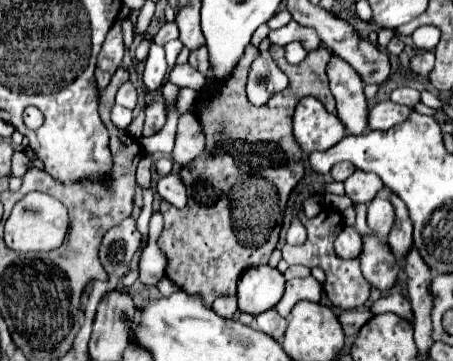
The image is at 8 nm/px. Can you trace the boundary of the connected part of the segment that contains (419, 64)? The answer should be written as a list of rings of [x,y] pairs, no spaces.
[[[416,52],[410,58],[410,70],[416,74],[428,74],[434,68],[434,52]]]

